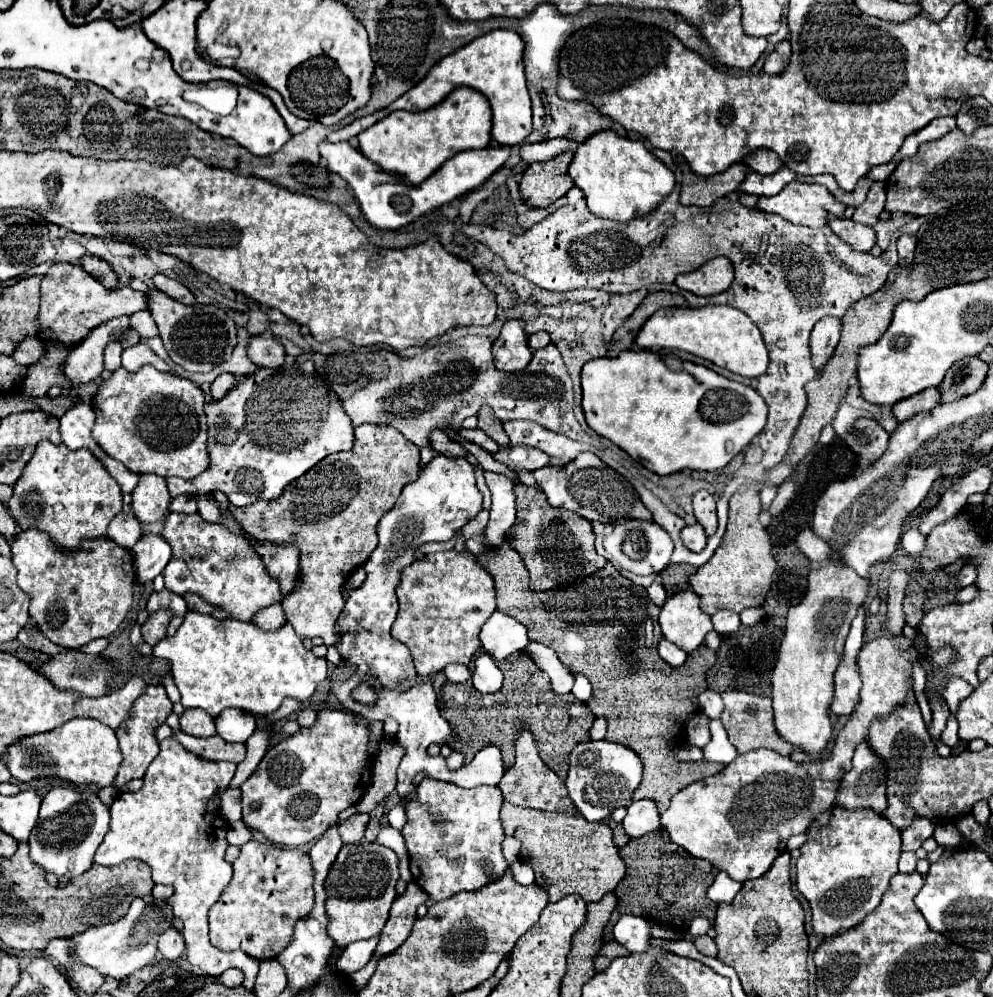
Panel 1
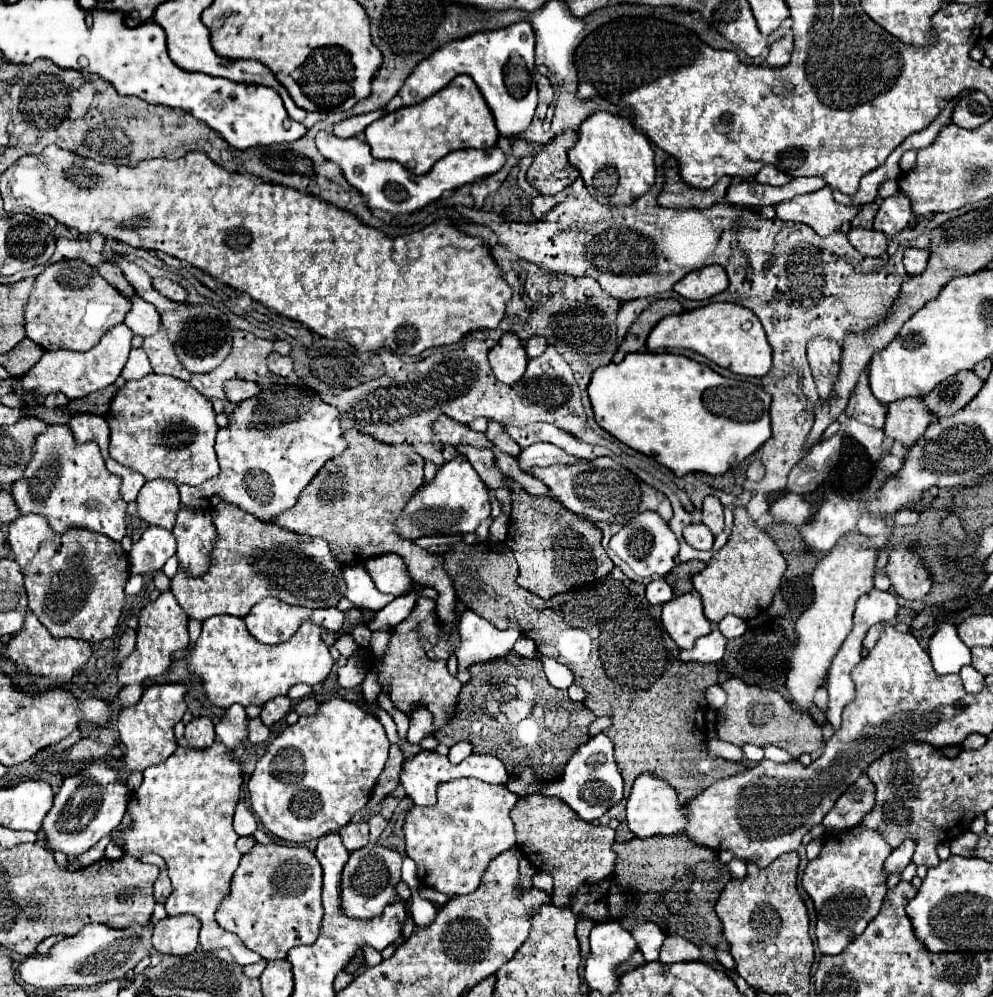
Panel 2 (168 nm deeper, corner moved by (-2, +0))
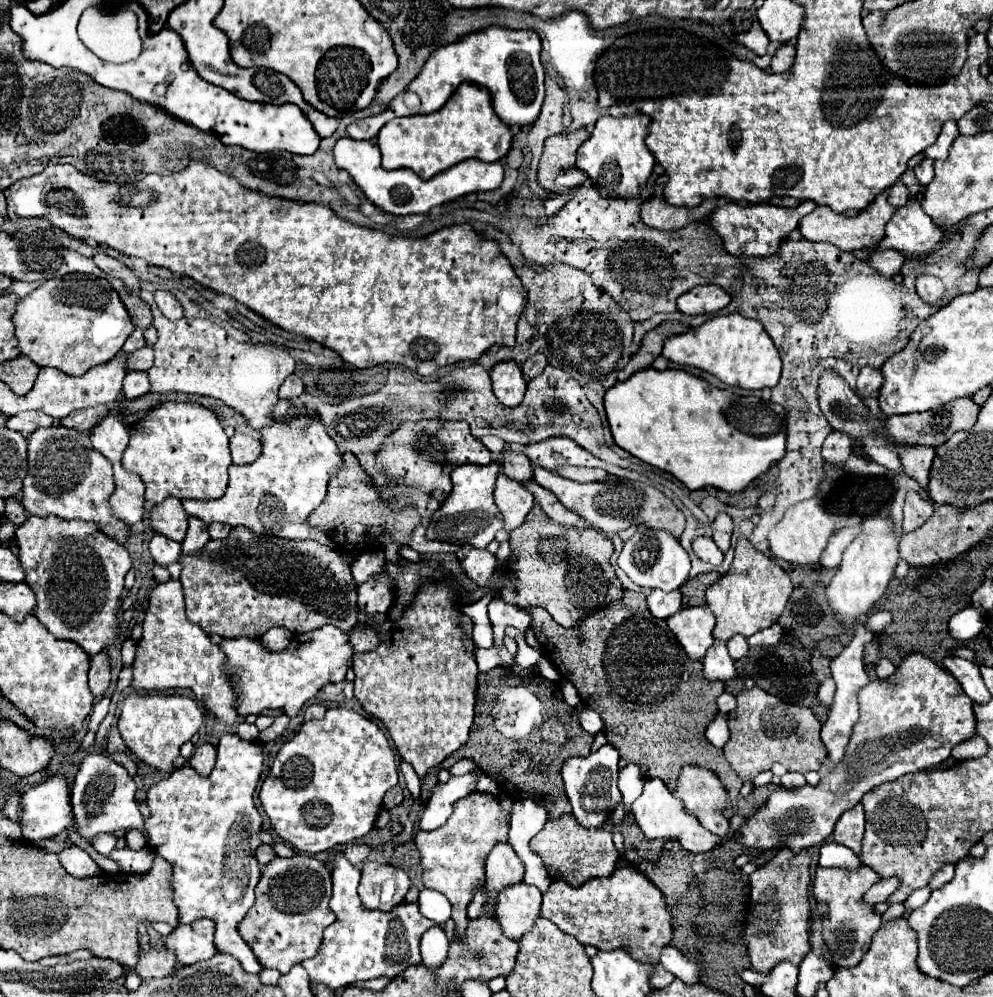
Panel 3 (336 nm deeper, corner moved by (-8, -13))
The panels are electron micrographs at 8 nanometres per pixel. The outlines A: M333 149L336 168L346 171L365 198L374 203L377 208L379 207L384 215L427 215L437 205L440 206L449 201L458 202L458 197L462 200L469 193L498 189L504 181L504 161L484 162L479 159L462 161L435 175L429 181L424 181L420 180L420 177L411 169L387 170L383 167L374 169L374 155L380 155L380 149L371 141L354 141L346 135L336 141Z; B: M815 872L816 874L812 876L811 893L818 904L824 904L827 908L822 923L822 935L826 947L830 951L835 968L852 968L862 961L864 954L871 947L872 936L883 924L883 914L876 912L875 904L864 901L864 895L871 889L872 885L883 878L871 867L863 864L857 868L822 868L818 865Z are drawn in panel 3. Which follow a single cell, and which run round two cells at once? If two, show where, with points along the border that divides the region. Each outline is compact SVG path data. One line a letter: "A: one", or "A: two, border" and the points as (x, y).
A: one
B: one

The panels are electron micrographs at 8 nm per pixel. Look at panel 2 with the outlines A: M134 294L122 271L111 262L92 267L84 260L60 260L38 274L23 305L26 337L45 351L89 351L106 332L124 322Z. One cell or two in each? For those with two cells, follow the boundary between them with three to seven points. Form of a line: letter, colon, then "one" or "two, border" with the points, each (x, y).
A: two, border (97, 267), (97, 271), (109, 283), (130, 299)

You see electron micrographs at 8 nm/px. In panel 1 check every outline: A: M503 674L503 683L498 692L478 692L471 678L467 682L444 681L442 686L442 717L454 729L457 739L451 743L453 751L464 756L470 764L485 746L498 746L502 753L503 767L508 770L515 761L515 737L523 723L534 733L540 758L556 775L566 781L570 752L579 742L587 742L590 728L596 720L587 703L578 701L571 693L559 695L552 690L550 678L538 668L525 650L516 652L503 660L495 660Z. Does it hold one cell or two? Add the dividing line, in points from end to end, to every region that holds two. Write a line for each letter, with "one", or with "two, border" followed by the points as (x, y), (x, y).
A: one

